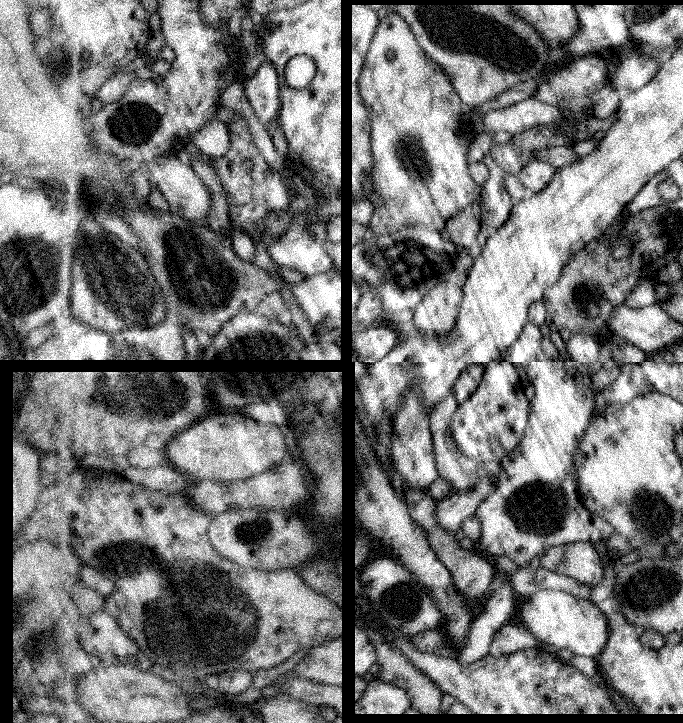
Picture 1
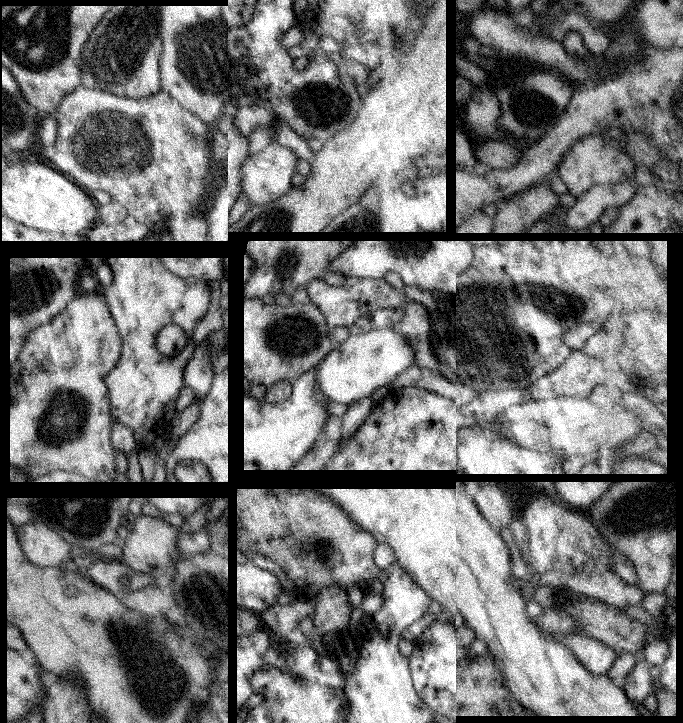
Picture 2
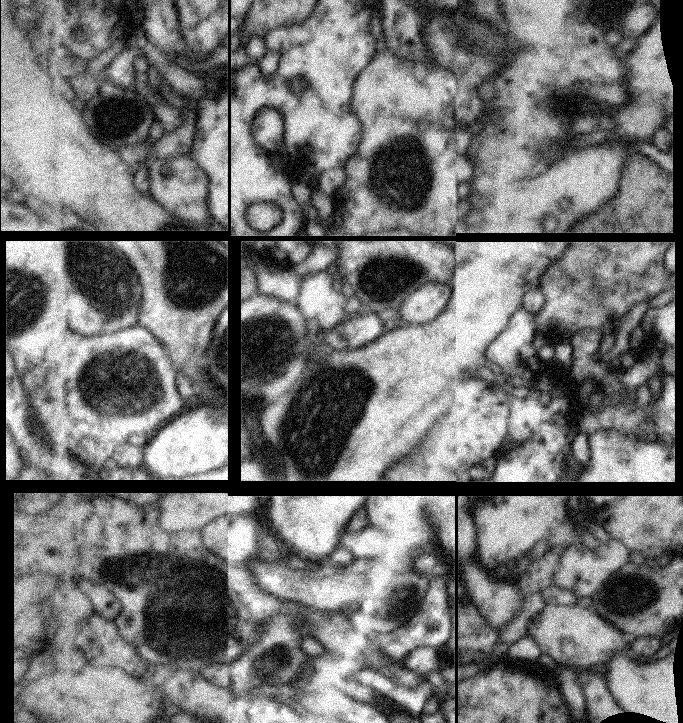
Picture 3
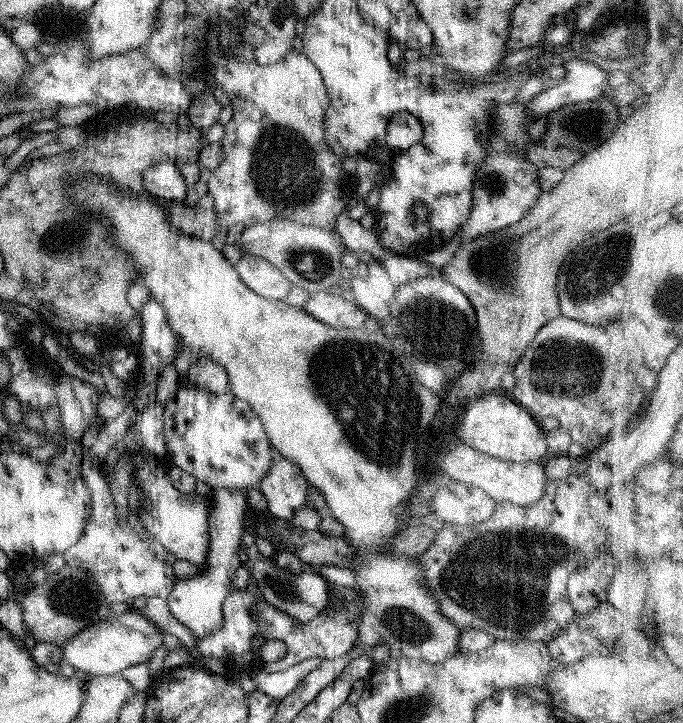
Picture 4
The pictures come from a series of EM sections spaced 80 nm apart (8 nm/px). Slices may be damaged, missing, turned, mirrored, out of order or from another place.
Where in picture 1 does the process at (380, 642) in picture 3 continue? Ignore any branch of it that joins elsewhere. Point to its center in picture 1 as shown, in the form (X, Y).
(537, 502)

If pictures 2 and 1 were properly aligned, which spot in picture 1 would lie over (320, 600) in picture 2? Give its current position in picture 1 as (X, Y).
(593, 348)

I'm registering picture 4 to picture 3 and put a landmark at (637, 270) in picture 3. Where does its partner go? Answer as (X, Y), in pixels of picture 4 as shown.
(32, 271)

